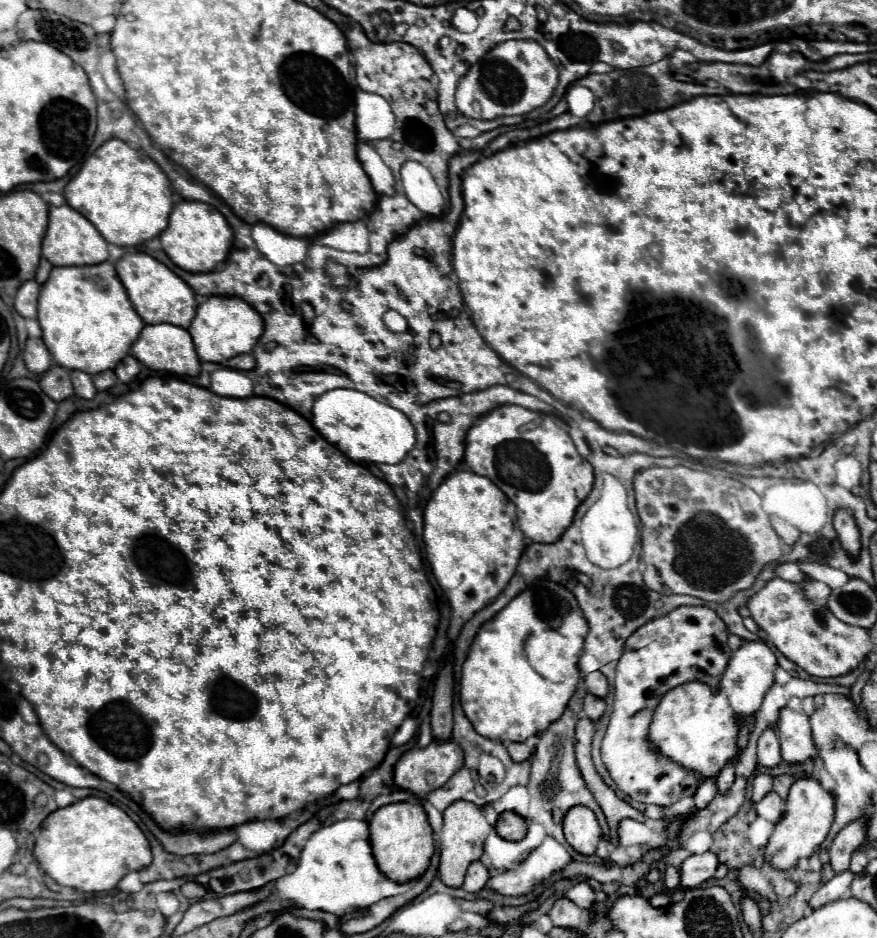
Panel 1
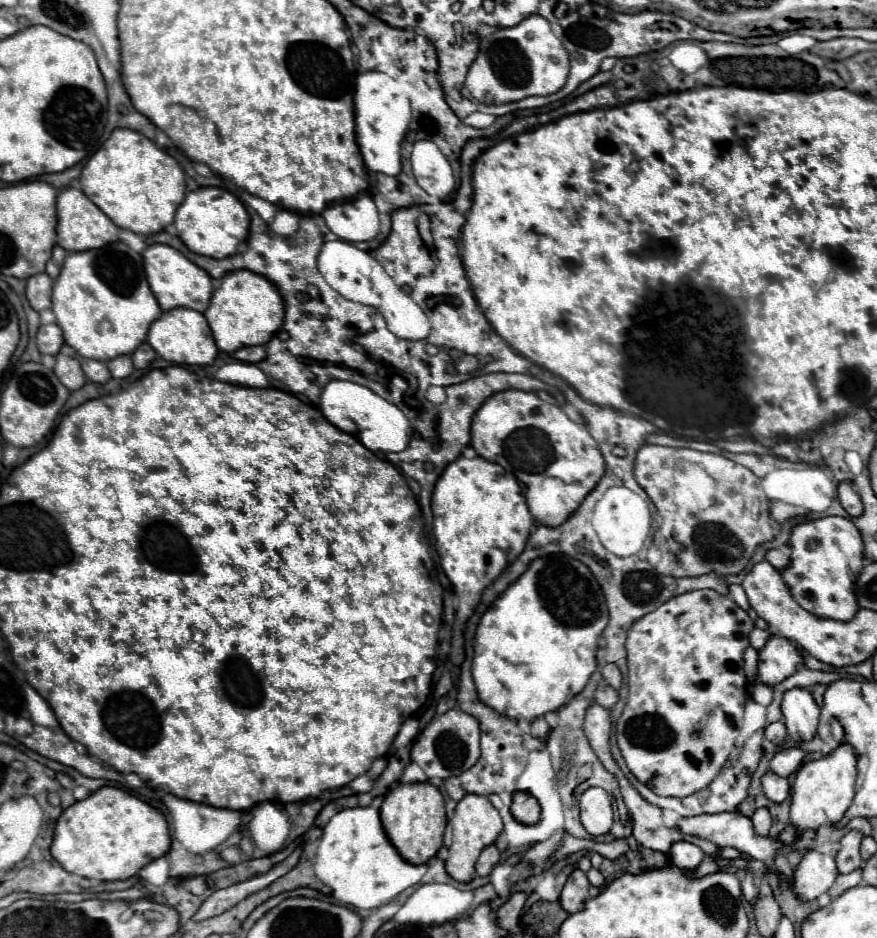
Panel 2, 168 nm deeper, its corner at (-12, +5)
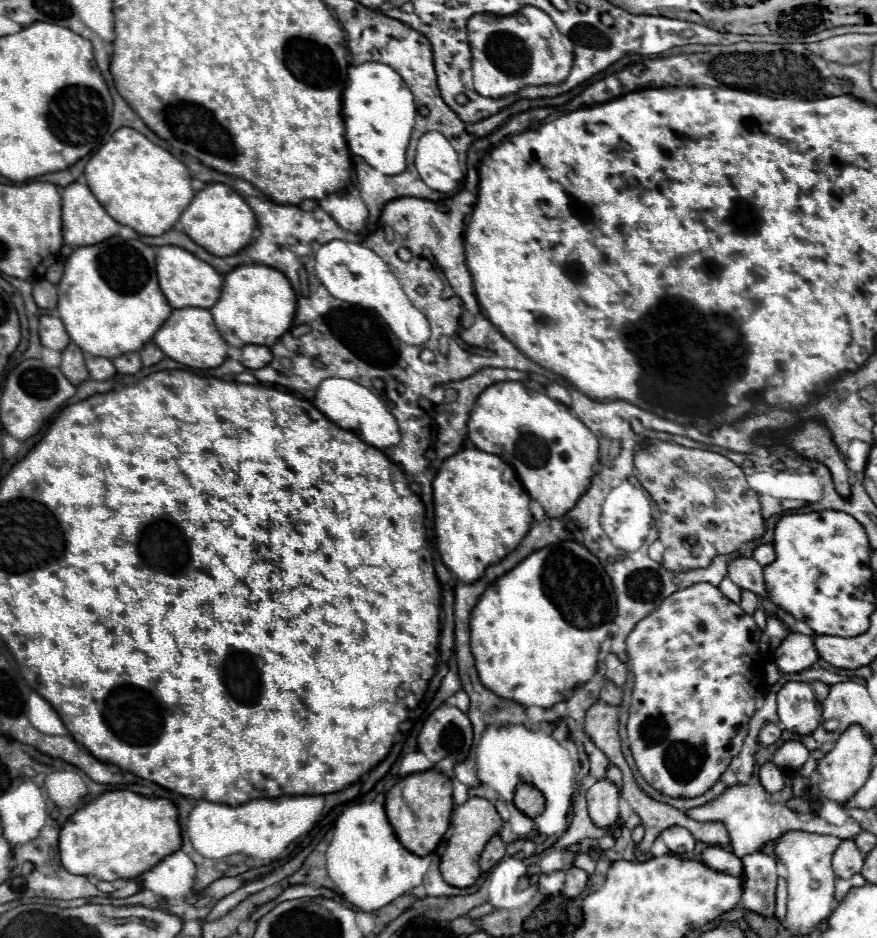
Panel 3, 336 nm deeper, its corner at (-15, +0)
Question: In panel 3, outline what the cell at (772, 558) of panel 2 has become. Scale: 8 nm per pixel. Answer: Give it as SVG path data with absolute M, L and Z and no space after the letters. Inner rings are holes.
M761 544L753 550L753 558L761 564L761 566L767 566L771 564L771 560L775 560L775 550L771 544Z

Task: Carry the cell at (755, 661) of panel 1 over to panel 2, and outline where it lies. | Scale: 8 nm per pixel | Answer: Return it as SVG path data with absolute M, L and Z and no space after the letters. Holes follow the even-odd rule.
M772 635L766 645L758 651L758 683L762 685L778 685L786 677L790 677L798 665L802 663L802 657L796 649L796 645L784 637Z

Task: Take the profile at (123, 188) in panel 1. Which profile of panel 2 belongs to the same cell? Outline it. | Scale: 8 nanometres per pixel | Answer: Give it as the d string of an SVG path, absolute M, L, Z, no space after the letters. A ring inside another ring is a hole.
M114 129L108 141L84 165L80 175L80 189L106 217L112 219L114 225L146 237L146 235L164 231L164 227L174 221L176 209L186 197L186 175L176 163L176 159L172 159L166 151L158 149L142 133L132 129Z

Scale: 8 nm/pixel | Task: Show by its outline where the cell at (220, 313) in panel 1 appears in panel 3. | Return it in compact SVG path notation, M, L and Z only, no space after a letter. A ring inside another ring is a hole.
M241 264L225 274L223 294L211 308L211 314L219 332L223 332L223 338L241 348L243 344L273 346L291 330L295 310L297 296L283 272L265 264Z

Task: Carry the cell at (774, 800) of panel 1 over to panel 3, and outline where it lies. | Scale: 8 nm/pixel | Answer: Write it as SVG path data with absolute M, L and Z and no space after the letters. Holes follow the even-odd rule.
M769 760L765 762L761 768L759 768L759 780L763 784L763 788L769 792L769 794L775 794L779 790L783 790L785 786L785 776L783 772Z

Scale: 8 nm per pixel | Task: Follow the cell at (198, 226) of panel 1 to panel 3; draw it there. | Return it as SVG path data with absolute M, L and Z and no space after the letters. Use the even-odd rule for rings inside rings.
M219 182L207 184L203 190L199 190L187 210L181 214L179 222L183 232L187 232L191 240L195 240L215 256L231 256L245 248L251 242L253 230L257 226L255 214L251 212L247 202L233 188Z

